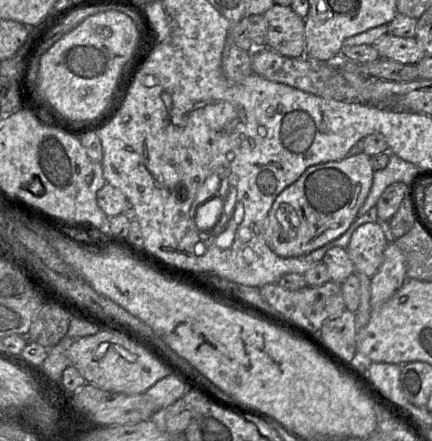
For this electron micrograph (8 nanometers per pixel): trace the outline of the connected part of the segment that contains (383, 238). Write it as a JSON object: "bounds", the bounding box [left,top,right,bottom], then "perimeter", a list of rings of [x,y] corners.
{"bounds":[346,222,391,278],"perimeter":[[[381,222],[360,225],[346,247],[355,271],[371,278],[380,267],[384,250],[391,240]]]}

